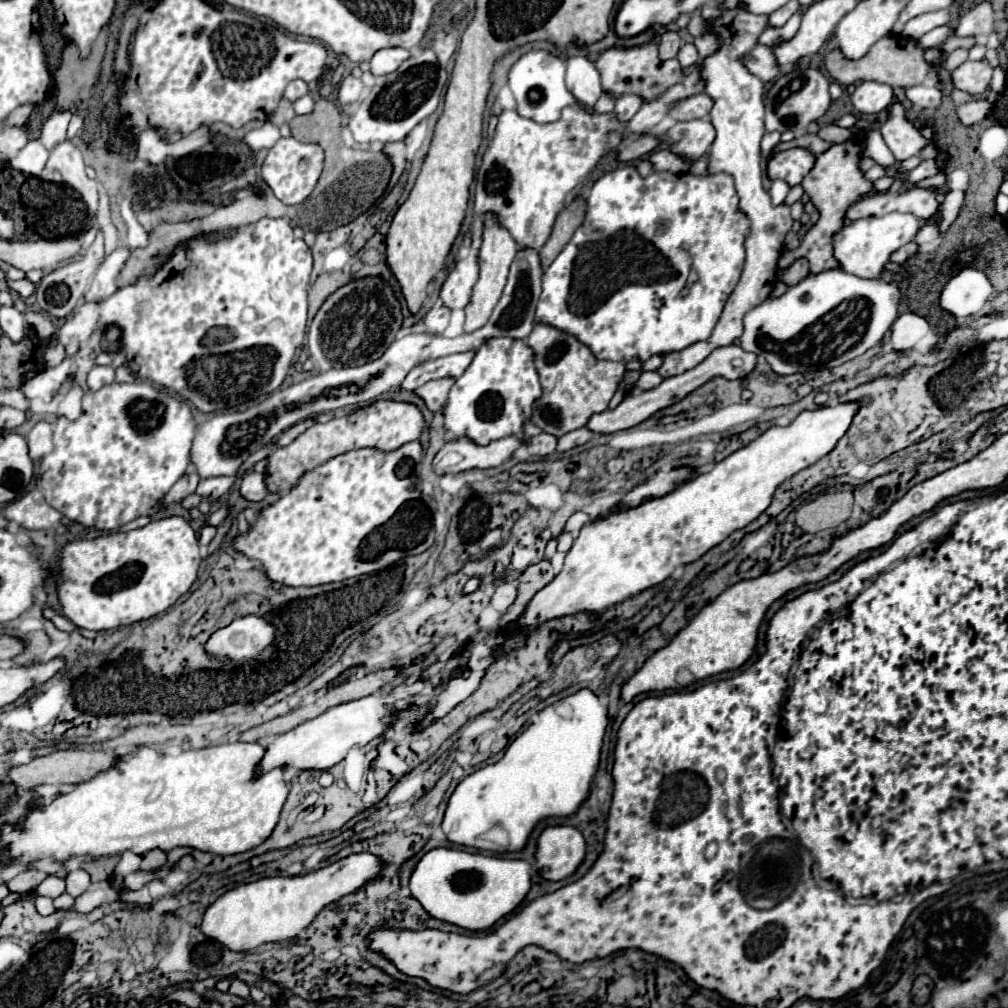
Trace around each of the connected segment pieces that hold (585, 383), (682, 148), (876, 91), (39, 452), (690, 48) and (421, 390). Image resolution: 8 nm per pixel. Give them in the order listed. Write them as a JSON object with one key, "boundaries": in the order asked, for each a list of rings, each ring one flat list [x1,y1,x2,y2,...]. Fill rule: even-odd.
{"boundaries":[[[541,321,533,327,533,333,529,333,527,345,535,353,535,367,543,387,543,393,533,403,531,413,531,423,541,431,563,437,573,429,585,427,591,415,609,409,609,401,623,381,625,367,617,367,615,363,601,359,593,359,591,365,589,361,585,363,585,351,591,351,587,345,577,341,571,333,553,329,553,325,545,325]],[[693,119,677,123,673,129,669,129,667,137,673,141,671,149,675,153,697,161,711,147,715,139,715,129,709,119]],[[863,81,857,85,855,93,851,95,851,101,861,115,875,115,891,105,893,89,885,83]],[[45,421,37,423,31,433,27,435,27,443,29,443,29,457,33,461,39,461,45,453,49,453,49,449,53,449,53,443,51,443,51,433,53,433,53,427]],[[685,43,685,45,681,47,679,55,677,55,677,61,681,63,681,67,683,67,683,69,687,69,687,67,695,65,695,63,699,61,699,53,697,53,695,45,693,45,693,43]],[[435,379,435,381,429,381,421,387,417,387,413,393,425,401,429,411,435,413,445,407,445,399,447,399,451,385,453,385,453,379]]]}

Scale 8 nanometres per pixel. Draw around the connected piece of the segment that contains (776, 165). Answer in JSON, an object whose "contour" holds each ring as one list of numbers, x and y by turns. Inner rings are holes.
{"contour":[[797,147,789,151,777,151,767,165,767,173,769,179,783,179,793,187,803,181,803,177,809,173,813,163,815,157,807,149]]}

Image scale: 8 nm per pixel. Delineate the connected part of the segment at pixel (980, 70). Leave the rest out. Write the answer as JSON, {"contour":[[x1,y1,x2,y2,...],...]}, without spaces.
{"contour":[[985,59,965,61,961,67,953,71,953,83,957,89,967,91,977,97,989,87,991,75,993,75,993,67]]}

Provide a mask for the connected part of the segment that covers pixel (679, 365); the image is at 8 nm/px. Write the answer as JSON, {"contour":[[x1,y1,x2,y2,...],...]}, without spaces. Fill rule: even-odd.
{"contour":[[705,341,693,343,691,347,677,351,677,353,669,353,665,355,663,365,659,367,659,375,661,377,673,377,673,375,681,375,693,367,697,367,713,349,705,349]]}

